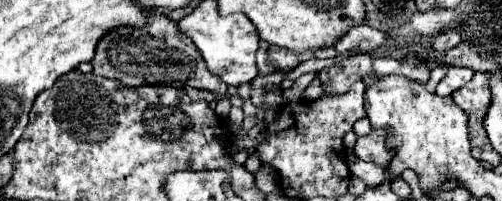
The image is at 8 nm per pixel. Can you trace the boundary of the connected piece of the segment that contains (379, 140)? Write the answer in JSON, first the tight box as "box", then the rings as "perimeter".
{"box":[354,127,396,167],"perimeter":[[[382,127],[382,129],[372,129],[372,133],[368,133],[364,137],[358,137],[354,155],[358,159],[372,161],[372,163],[386,167],[392,161],[392,157],[396,155],[396,149],[388,147],[388,135],[390,135],[390,129]]]}

